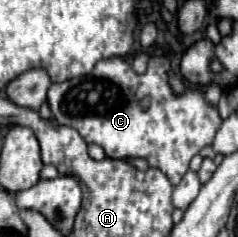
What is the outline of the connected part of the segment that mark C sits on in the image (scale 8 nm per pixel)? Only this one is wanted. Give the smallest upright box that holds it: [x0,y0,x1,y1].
[48,56,222,186]

